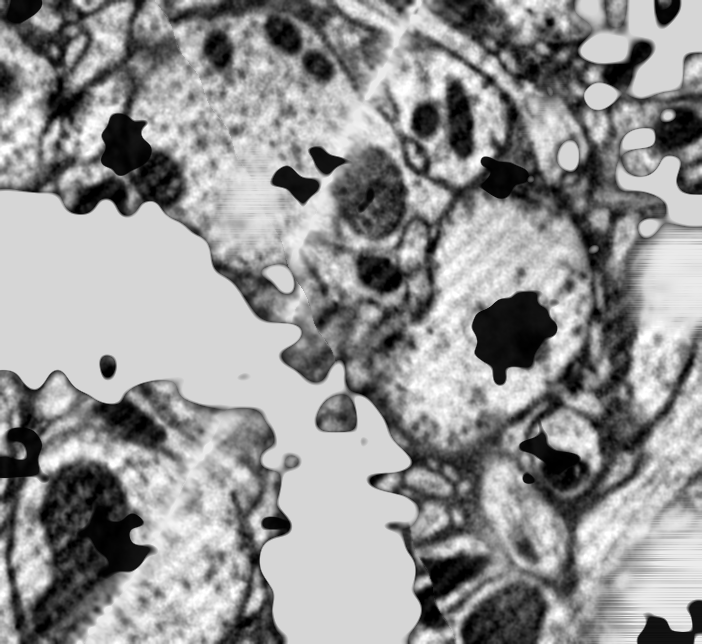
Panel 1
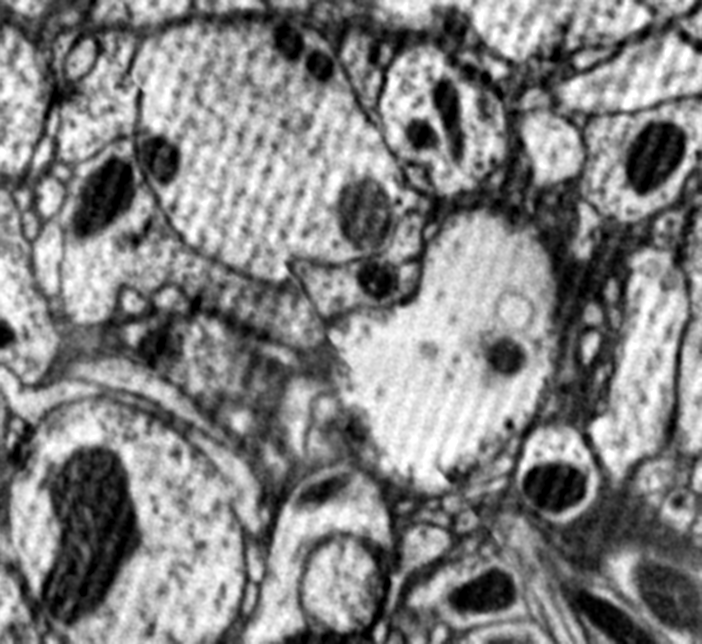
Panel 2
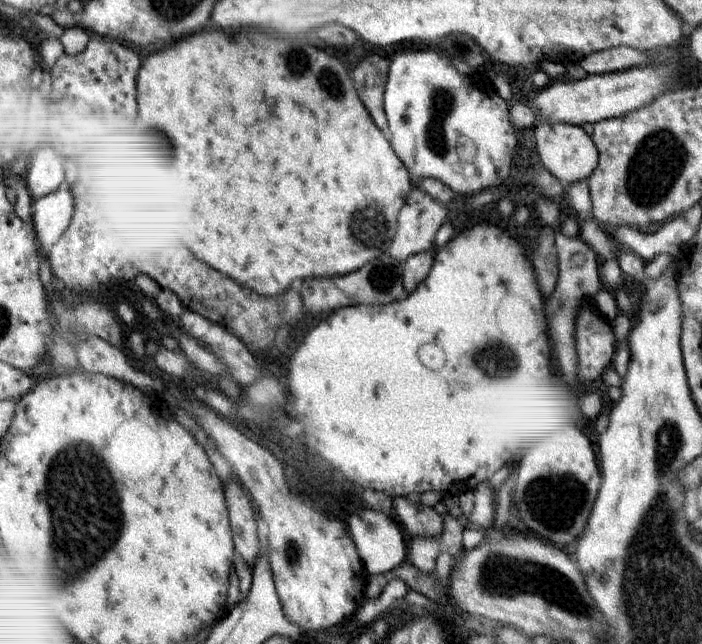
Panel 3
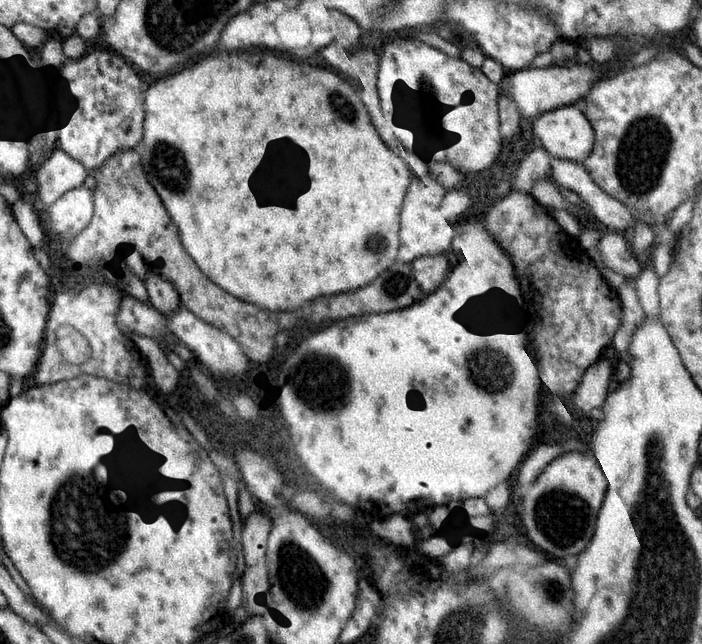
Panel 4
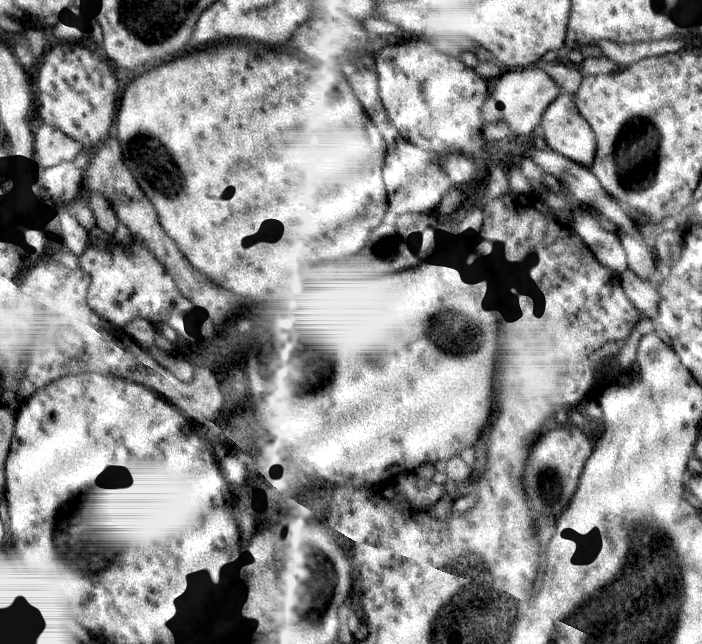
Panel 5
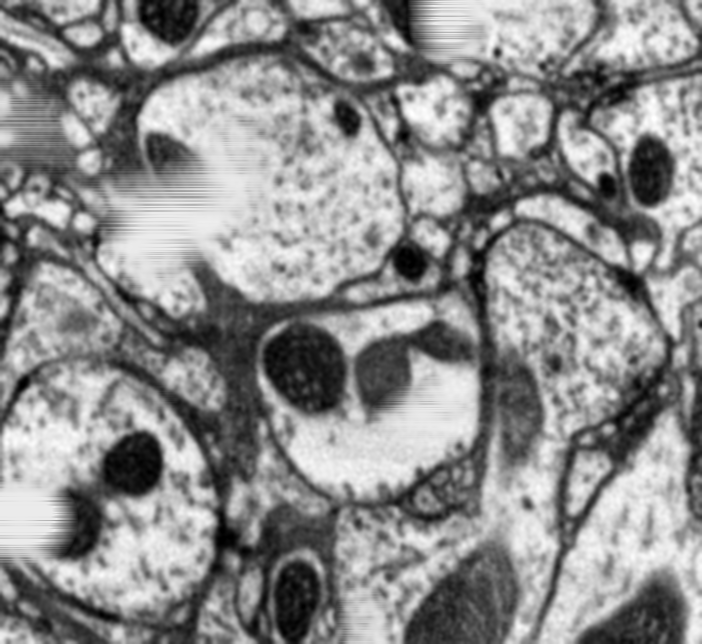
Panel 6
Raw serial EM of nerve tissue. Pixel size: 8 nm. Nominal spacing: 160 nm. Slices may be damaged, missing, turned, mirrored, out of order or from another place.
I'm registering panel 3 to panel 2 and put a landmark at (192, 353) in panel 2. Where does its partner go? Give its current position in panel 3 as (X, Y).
(185, 344)

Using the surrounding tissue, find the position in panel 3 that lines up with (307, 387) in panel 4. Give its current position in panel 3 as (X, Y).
(299, 372)

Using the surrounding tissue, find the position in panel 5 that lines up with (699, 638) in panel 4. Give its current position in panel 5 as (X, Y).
(695, 636)

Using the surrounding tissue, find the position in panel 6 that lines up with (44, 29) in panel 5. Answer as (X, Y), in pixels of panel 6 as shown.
(58, 28)

